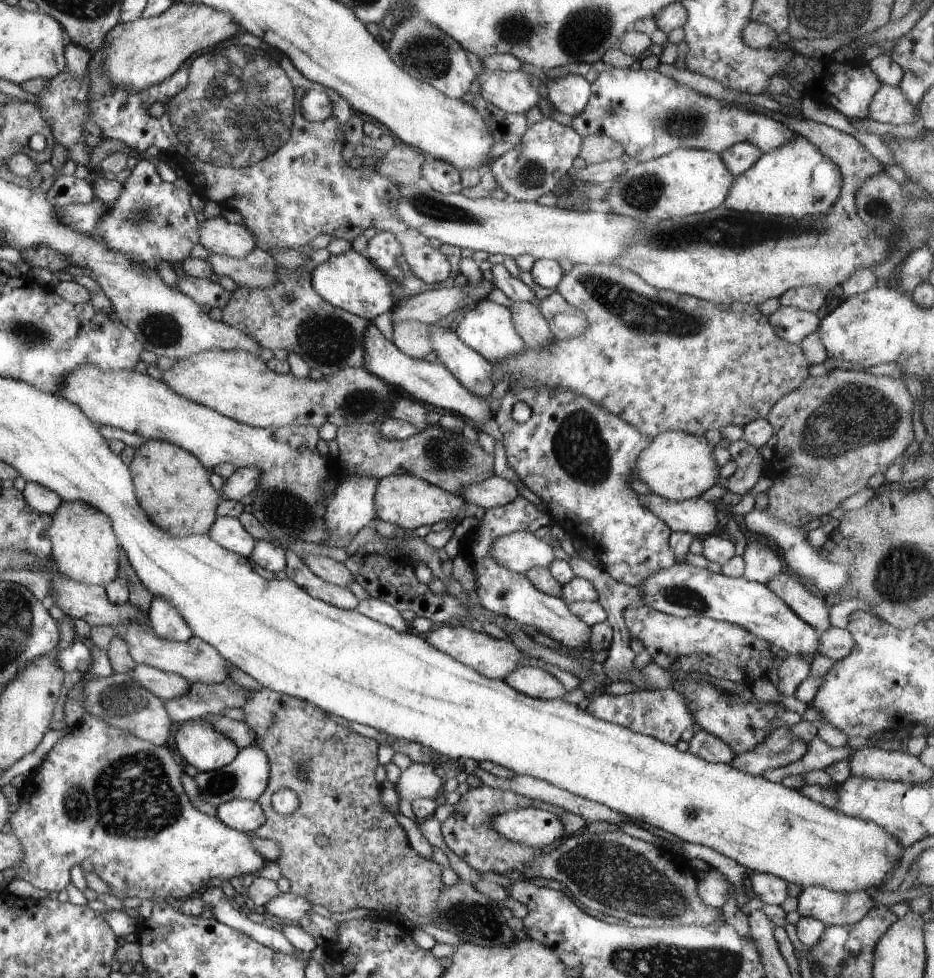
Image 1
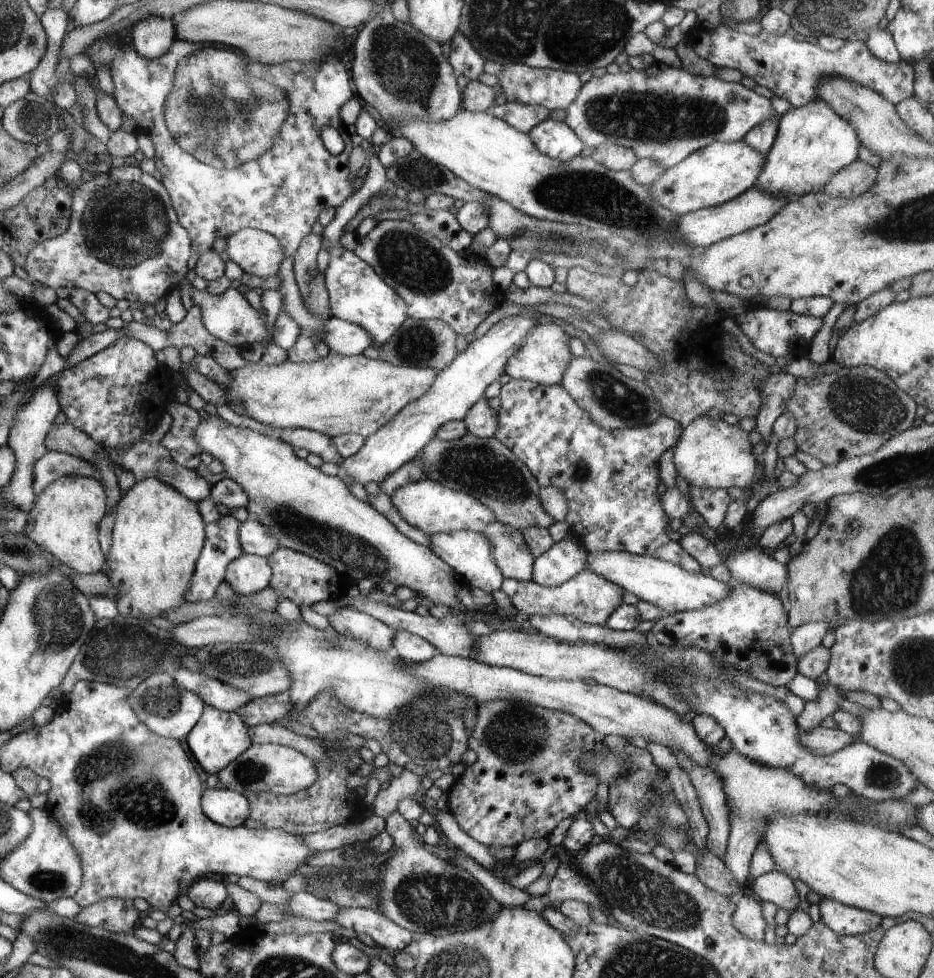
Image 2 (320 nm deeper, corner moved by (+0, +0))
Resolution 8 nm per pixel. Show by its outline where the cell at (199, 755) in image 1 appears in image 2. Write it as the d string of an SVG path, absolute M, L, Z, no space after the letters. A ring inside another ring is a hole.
M206 705L201 720L188 734L187 742L198 764L208 775L217 775L220 770L234 762L238 756L246 752L252 741L247 731L247 724L234 711L219 711Z

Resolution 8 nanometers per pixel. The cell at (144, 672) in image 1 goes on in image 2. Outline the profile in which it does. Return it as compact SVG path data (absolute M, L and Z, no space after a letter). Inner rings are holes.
M181 668L172 671L171 675L182 688L194 691L206 705L219 711L232 712L241 709L253 699L253 696L246 691L204 673Z

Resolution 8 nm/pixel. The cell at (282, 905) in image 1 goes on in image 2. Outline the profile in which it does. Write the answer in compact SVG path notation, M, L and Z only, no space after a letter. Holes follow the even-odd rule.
M341 908L339 915L333 920L344 928L352 928L357 934L368 934L378 947L390 952L402 951L412 940L413 933L372 909Z

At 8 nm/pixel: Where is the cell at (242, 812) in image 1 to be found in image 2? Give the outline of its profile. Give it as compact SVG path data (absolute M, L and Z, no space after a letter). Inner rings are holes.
M222 786L206 790L202 797L202 810L213 823L239 827L245 824L250 807L243 794Z

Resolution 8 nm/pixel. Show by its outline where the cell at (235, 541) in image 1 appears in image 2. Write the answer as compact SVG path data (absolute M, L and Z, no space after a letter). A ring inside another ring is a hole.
M248 519L241 524L239 537L245 553L268 558L280 546L269 534L268 526L259 523L258 519Z

